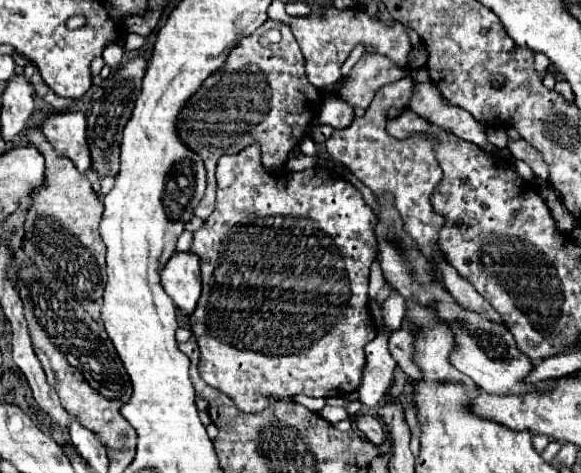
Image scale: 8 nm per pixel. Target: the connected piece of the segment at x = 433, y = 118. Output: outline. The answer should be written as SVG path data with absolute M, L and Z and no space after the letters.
M416 83L414 97L410 99L408 107L438 127L452 129L454 133L458 133L458 137L480 145L486 153L498 151L488 141L486 126L482 126L468 111L462 111L454 105L448 105L448 101L444 101L440 97L440 93L436 91L436 87L432 87L430 83Z

